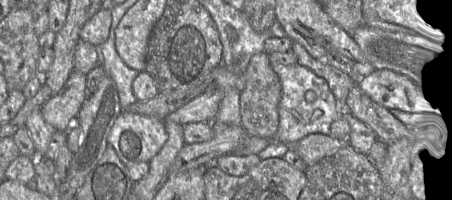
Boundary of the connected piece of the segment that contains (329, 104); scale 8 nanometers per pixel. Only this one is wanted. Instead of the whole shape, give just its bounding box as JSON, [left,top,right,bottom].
[272,62,344,146]

